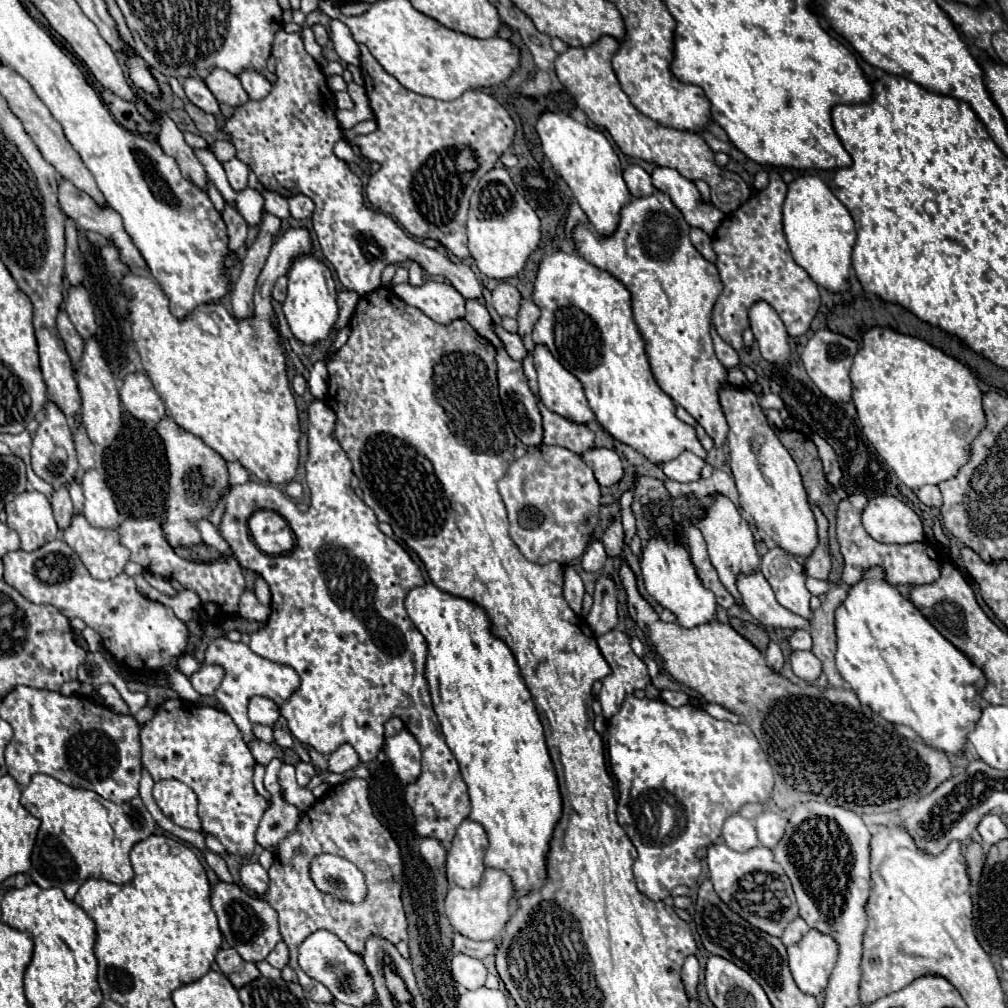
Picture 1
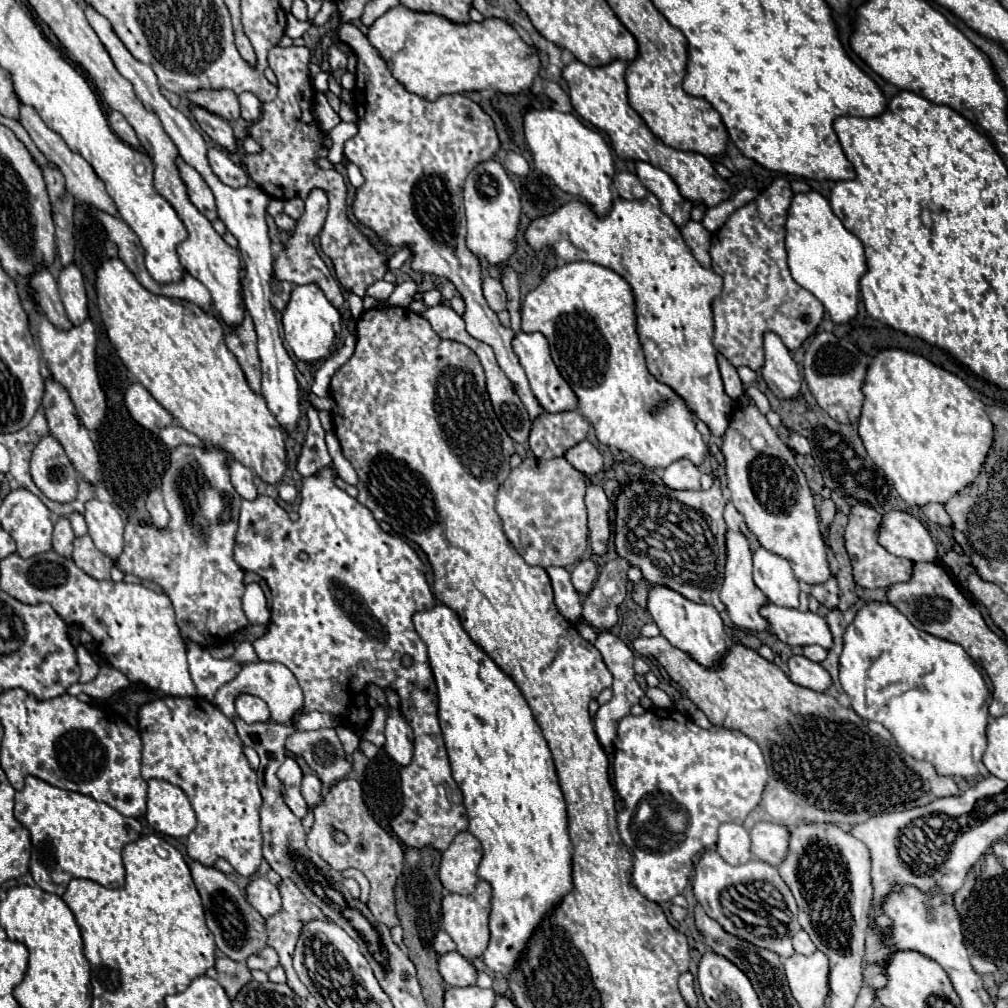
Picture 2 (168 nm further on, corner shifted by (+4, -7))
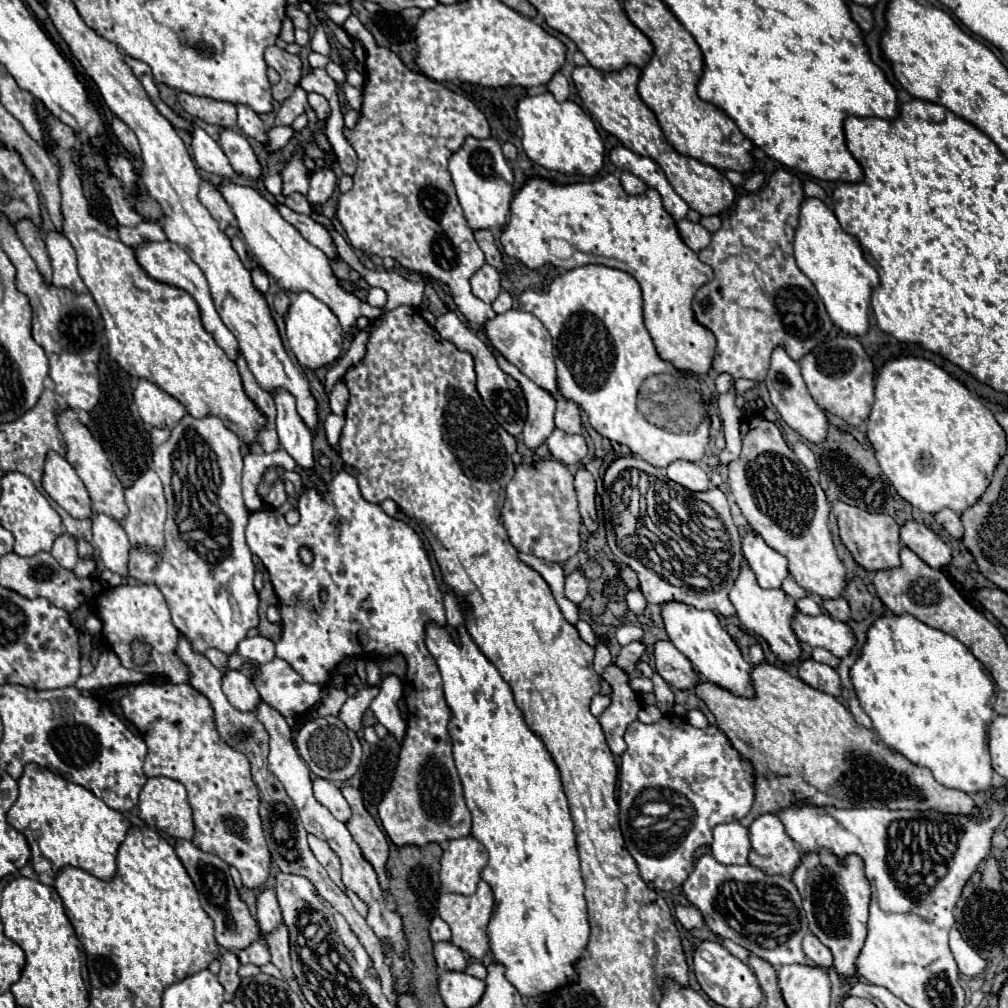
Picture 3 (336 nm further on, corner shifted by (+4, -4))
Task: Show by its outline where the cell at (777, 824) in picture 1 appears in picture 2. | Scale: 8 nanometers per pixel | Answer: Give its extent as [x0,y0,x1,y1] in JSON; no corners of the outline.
[751,823,789,865]

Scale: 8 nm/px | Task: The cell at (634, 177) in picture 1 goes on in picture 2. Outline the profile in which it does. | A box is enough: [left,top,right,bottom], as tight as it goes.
[613,173,647,201]

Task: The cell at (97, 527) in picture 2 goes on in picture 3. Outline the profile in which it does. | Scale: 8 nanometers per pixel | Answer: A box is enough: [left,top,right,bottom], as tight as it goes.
[93,514,131,576]

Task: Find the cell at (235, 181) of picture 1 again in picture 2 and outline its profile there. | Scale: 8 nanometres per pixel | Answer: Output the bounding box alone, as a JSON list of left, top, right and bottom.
[207,147,247,189]

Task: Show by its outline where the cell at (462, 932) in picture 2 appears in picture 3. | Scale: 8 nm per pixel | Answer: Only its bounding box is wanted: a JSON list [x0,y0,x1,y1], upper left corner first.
[437,882,493,960]

